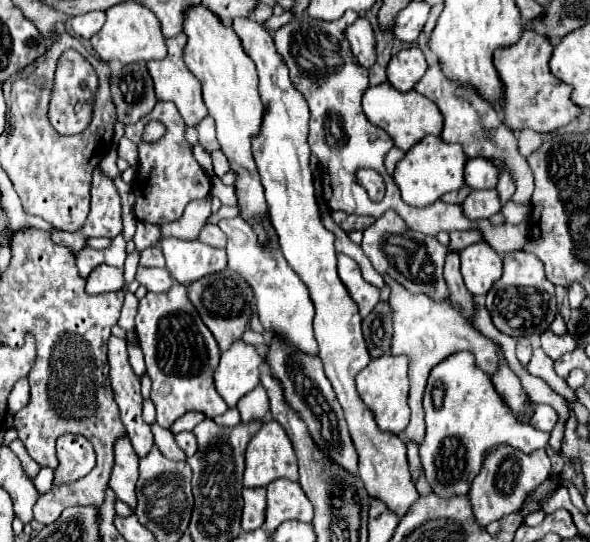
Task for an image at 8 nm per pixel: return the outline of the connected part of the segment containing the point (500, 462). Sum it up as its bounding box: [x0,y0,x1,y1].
[469,444,551,526]

